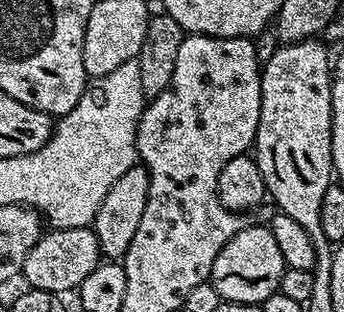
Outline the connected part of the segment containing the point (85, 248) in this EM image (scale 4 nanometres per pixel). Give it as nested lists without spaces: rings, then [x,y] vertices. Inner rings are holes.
[[[83,226],[82,228],[66,228],[65,230],[49,229],[41,233],[40,238],[30,248],[24,261],[22,278],[28,281],[27,285],[34,290],[45,290],[57,296],[67,295],[67,290],[75,291],[94,272],[94,268],[102,260],[98,236],[95,229]]]

